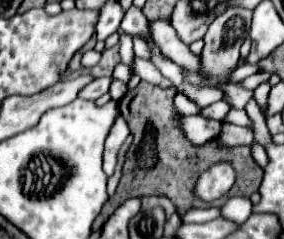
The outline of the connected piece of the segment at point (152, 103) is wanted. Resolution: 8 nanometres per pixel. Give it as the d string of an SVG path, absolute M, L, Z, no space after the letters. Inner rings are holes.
M140 82L134 90L126 92L126 96L118 102L120 114L126 120L126 124L134 136L134 142L126 154L126 162L122 168L122 178L120 178L116 196L110 202L118 206L120 202L134 198L134 196L162 196L164 194L176 204L180 216L192 206L196 206L196 208L214 206L214 202L208 204L194 196L194 184L198 182L198 176L216 162L230 162L232 168L236 170L236 184L228 196L250 198L250 194L254 194L258 190L260 180L262 180L262 168L254 162L252 148L242 146L238 150L236 148L218 150L214 142L208 142L200 148L192 146L178 130L178 116L174 114L174 106L172 106L174 94L176 94L176 90L172 90L172 88L162 90L148 82ZM148 124L152 124L152 128L154 128L152 142L144 142ZM244 178L246 178L246 186L244 186Z

